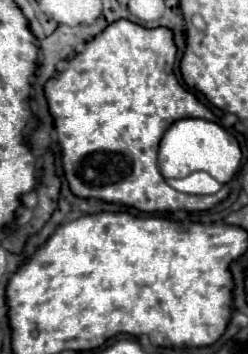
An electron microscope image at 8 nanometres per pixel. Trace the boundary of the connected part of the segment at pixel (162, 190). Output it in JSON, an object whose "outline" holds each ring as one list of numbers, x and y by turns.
{"outline":[[118,20,118,22,112,22,102,34,98,34,96,38,92,38,84,52,78,54,74,60,68,62,68,68,62,70,58,74,58,78,50,78,44,86,44,92,46,92,46,98,48,98,48,108,50,108,50,114,54,114,54,122,56,122,56,132,58,132,58,140,60,140,60,146,62,146,62,168,64,168,64,174,66,174,66,180,70,184,70,190,72,194,80,196,80,198,100,198,104,202,114,202,114,204,126,204,126,206,132,206,140,212,172,212,172,210,186,210,186,212,196,212,196,210,208,210,212,206,216,206,220,202,218,196,192,196,192,194,182,194,174,188,170,188,164,180,164,176,160,174,158,170,158,144,162,140,162,134,168,130,168,126,176,120,182,120,182,118,204,118,213,122,220,122,217,118,192,92,188,92,176,78,174,74,174,62,176,62,176,44,174,44,174,32,170,28,154,28,154,30,148,30,140,24,134,24,130,20]]}

